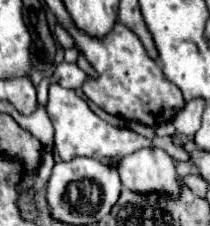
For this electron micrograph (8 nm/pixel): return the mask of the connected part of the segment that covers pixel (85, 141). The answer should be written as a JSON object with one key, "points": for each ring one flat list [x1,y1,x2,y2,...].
{"points":[[59,84,49,86,49,100,47,100,47,114,55,126,55,150,61,160,71,160,75,156,89,156,107,166,117,166,127,154,133,154,141,148,151,148,153,142,129,128,115,128,103,122,99,116,91,112,87,102,79,98,73,90,61,88]]}

